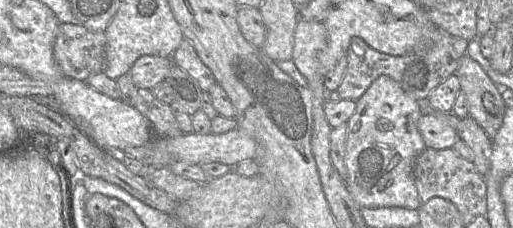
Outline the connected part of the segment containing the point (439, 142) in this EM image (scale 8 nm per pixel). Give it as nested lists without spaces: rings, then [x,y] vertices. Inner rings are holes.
[[[422,113],[418,128],[426,148],[449,149],[457,140],[456,130],[432,114]]]

